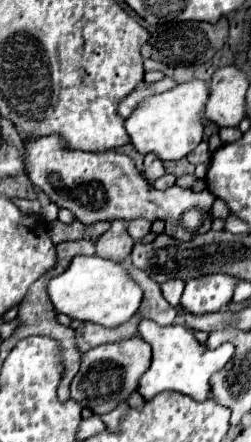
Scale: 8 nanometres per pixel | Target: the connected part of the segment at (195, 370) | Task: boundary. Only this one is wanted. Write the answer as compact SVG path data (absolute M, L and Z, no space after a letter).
M140 321L138 337L142 337L152 347L152 367L140 377L138 393L144 399L154 397L160 391L176 391L192 397L194 401L206 401L210 397L210 377L224 367L224 363L230 361L234 355L234 345L224 343L218 349L208 349L206 345L200 345L194 333L184 325L166 325L160 327L154 321Z

